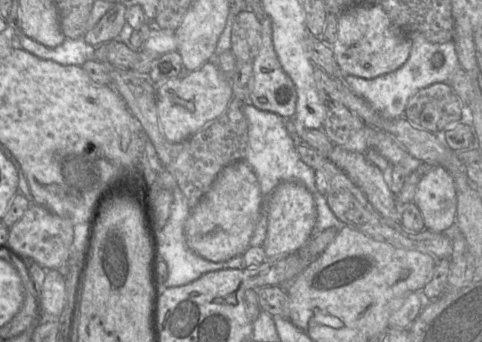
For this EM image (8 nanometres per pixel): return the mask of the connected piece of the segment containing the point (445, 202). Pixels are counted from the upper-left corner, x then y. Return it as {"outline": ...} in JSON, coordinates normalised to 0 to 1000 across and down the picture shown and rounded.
{"outline":[[[911,482],[892,491],[865,541],[857,594],[876,626],[882,673],[921,681],[946,649],[942,518]]]}

